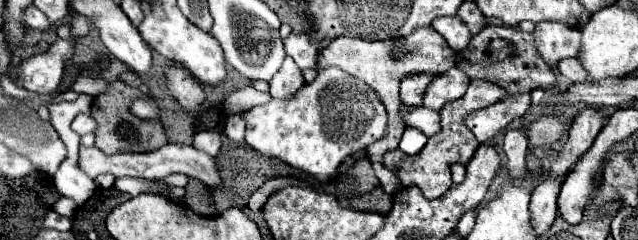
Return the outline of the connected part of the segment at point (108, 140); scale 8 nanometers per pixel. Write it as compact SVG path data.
M115 82L109 86L111 94L99 96L95 104L91 106L91 114L97 120L97 134L95 134L95 146L103 150L105 154L117 154L117 152L151 152L169 142L167 132L161 124L161 118L155 120L143 120L139 122L139 116L131 114L131 102L135 98L141 98L143 92L139 88L133 88L125 82Z

